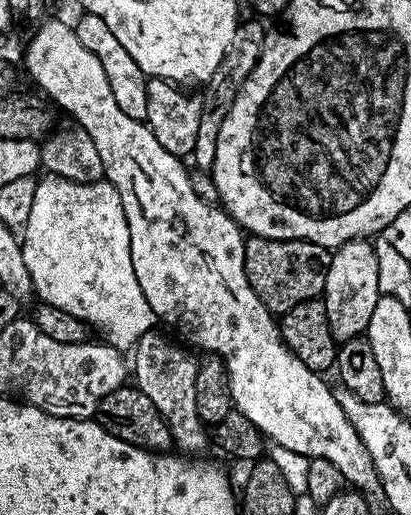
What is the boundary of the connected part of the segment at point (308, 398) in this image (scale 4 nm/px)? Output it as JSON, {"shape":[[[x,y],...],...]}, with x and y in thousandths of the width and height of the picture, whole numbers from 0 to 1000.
{"shape":[[[122,37],[88,52],[100,50],[80,64],[78,78],[58,99],[58,122],[68,128],[80,157],[100,169],[95,175],[139,210],[146,206],[161,221],[175,223],[173,237],[197,247],[238,287],[238,305],[248,305],[253,348],[273,355],[277,367],[287,367],[287,383],[307,414],[326,538],[336,538],[336,553],[382,621],[421,635],[450,658],[438,656],[450,668],[470,666],[472,672],[489,674],[496,685],[535,695],[555,726],[567,792],[603,810],[645,854],[742,883],[749,893],[803,895],[803,903],[822,911],[830,932],[849,948],[873,953],[888,965],[932,963],[934,951],[910,899],[900,895],[900,883],[891,880],[891,868],[881,864],[871,841],[852,825],[810,753],[788,746],[786,726],[754,718],[691,668],[664,606],[652,602],[628,569],[618,569],[594,520],[596,450],[555,419],[552,410],[523,392],[504,394],[477,373],[477,363],[457,342],[460,326],[438,318],[445,317],[440,303],[404,297],[404,289],[384,282],[384,266],[375,266],[358,237],[307,227],[307,219],[297,219],[287,196],[277,196],[277,181],[268,175],[268,157],[258,157],[248,124],[238,111],[229,111],[229,103],[219,103],[219,95],[209,95],[209,87],[200,87],[200,80],[190,80],[182,50],[173,43]]]}

